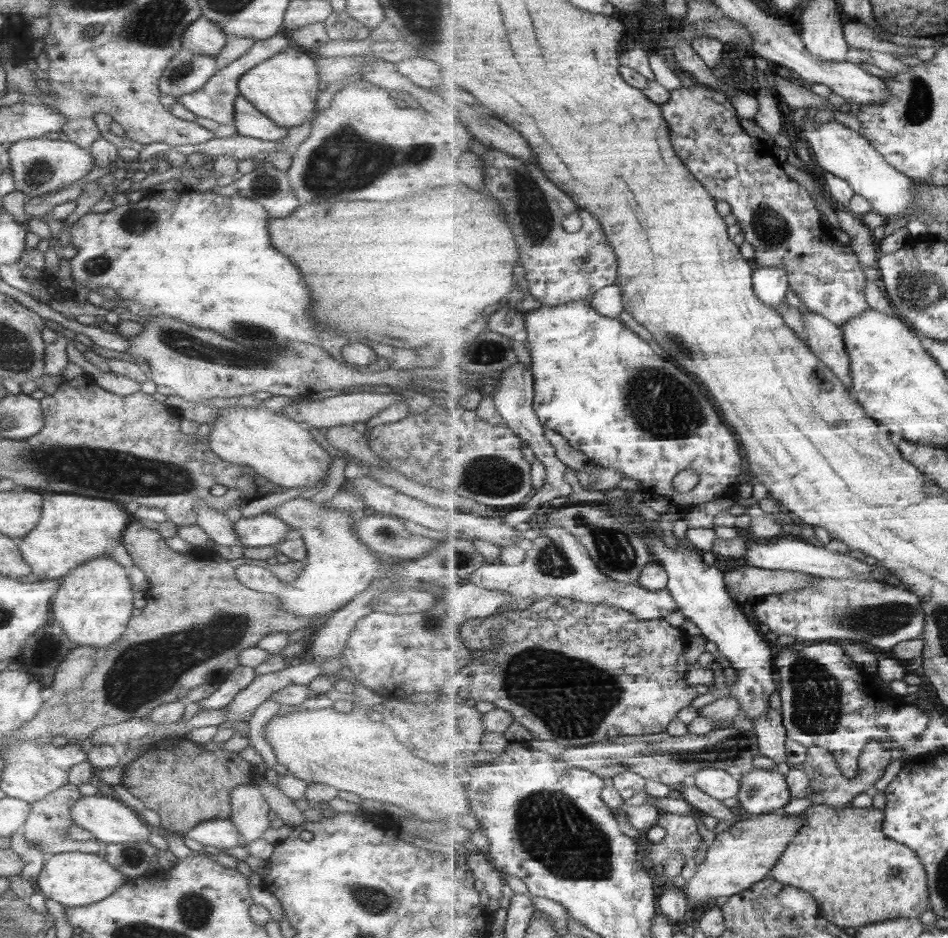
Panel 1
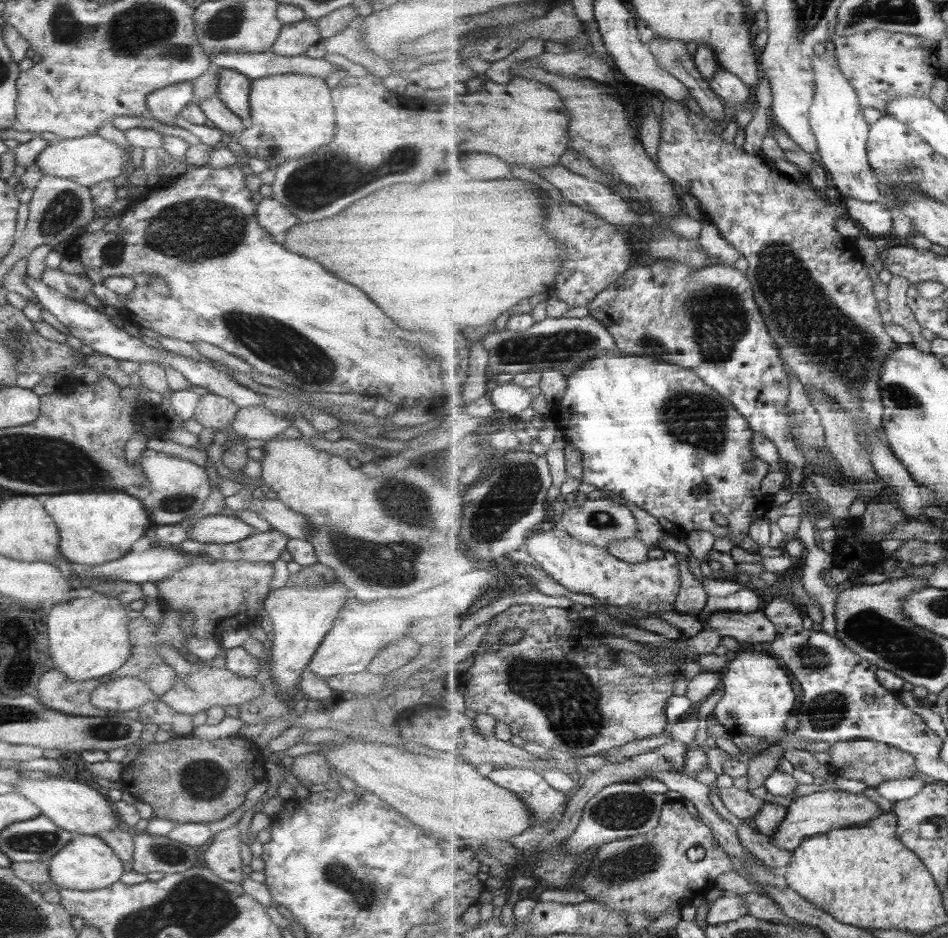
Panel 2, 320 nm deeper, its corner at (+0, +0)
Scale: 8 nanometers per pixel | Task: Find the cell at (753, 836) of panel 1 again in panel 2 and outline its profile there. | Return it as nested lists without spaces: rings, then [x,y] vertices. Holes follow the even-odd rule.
[[[824,790],[808,794],[807,796],[797,797],[788,806],[788,816],[777,829],[777,833],[771,837],[773,844],[794,851],[805,839],[812,838],[827,832],[835,831],[839,828],[859,827],[867,822],[875,821],[885,812],[883,808],[873,802],[871,798],[863,793],[855,794],[845,790]]]

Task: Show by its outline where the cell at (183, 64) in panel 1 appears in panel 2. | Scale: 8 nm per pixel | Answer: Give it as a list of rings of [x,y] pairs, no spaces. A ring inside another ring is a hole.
[[[178,82],[150,92],[145,97],[146,112],[151,119],[174,126],[173,118],[180,114],[181,109],[192,102],[192,86],[189,82]]]

